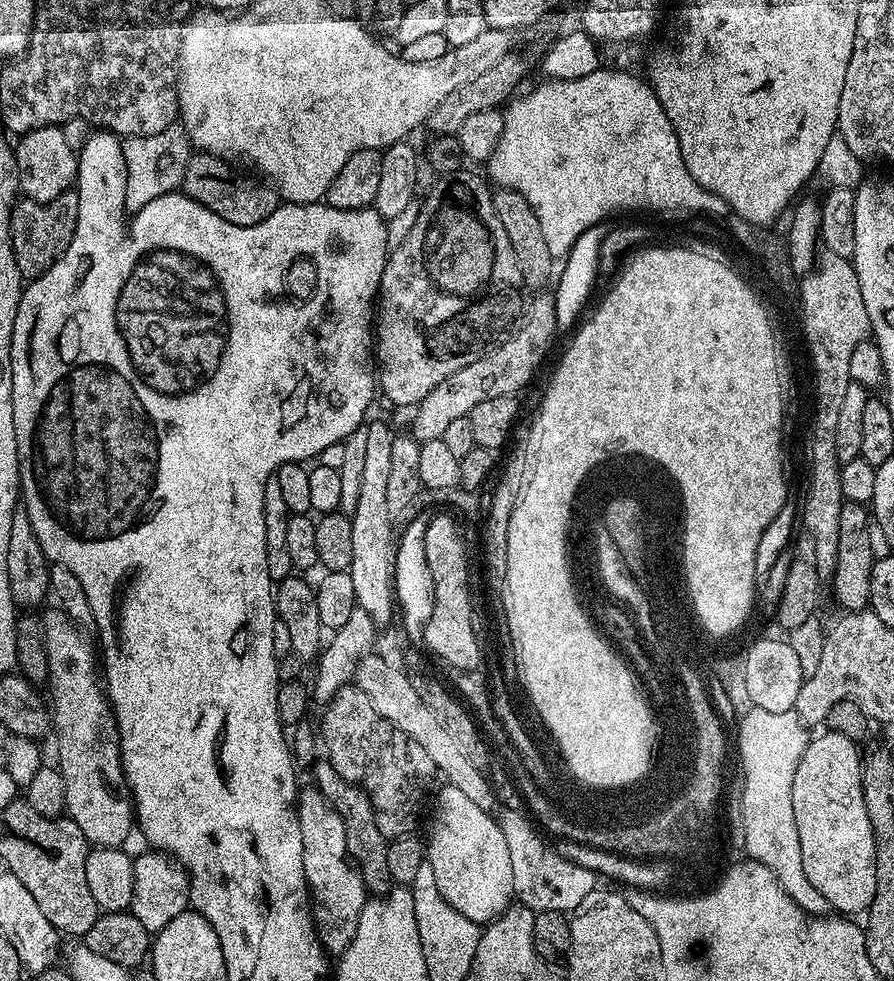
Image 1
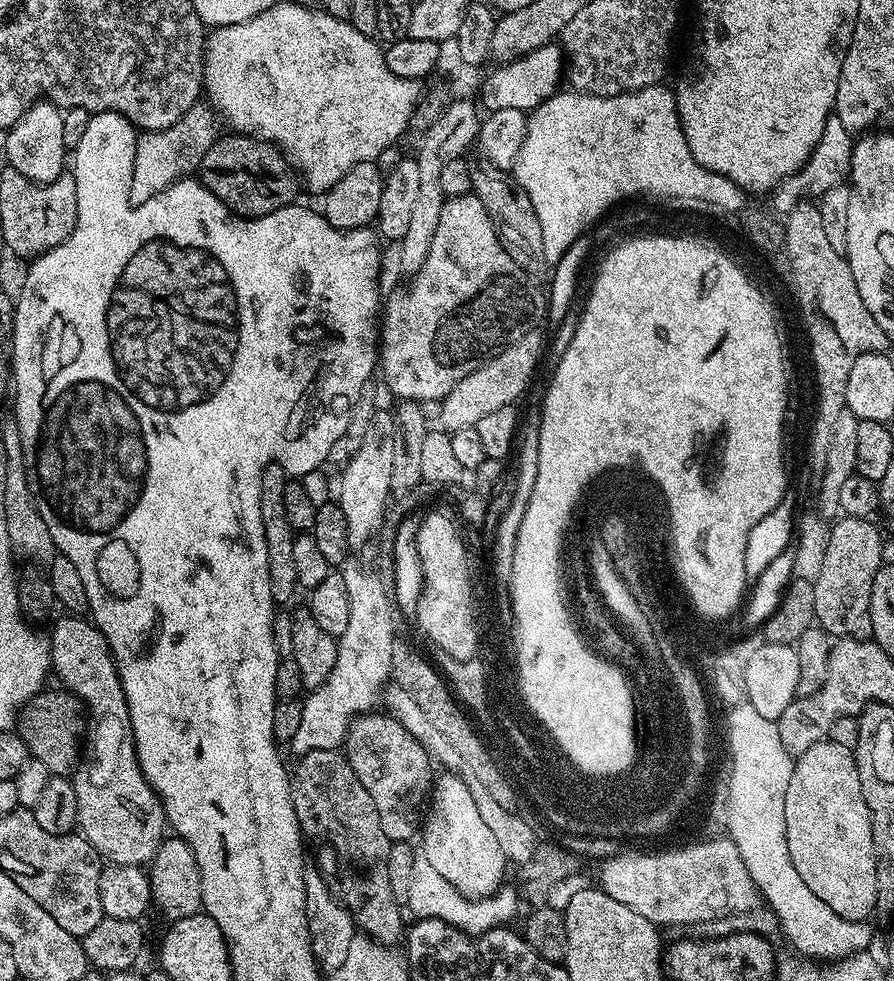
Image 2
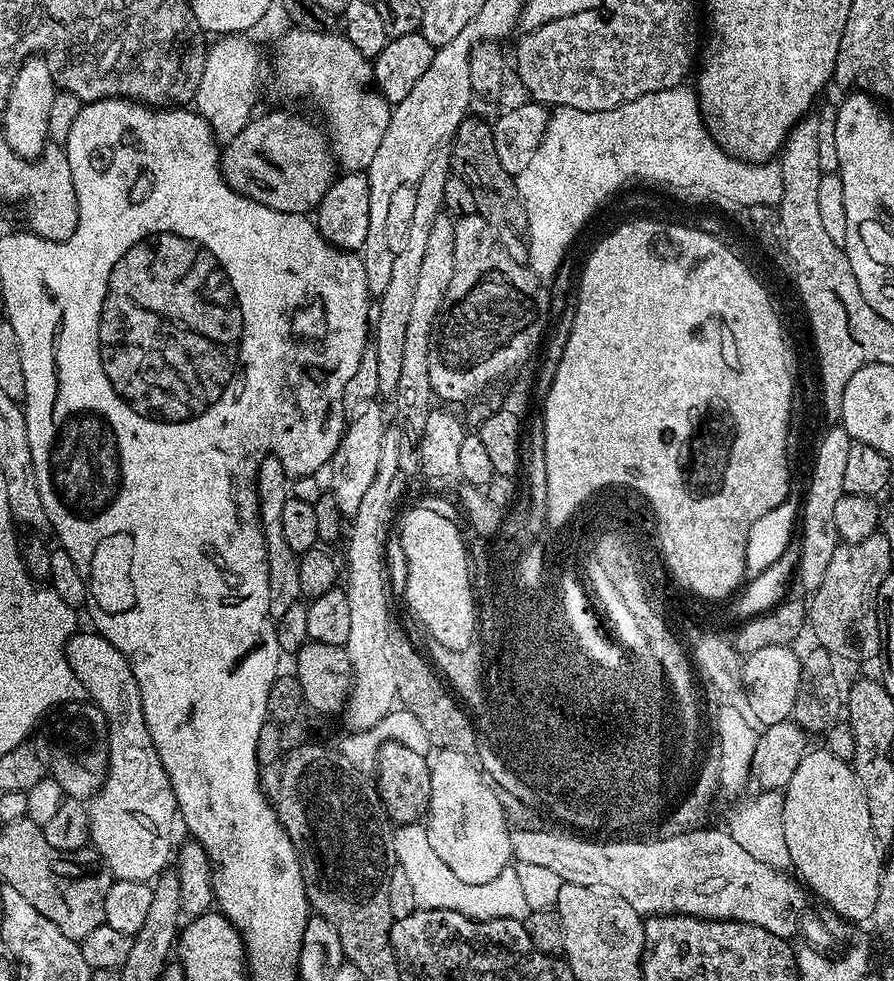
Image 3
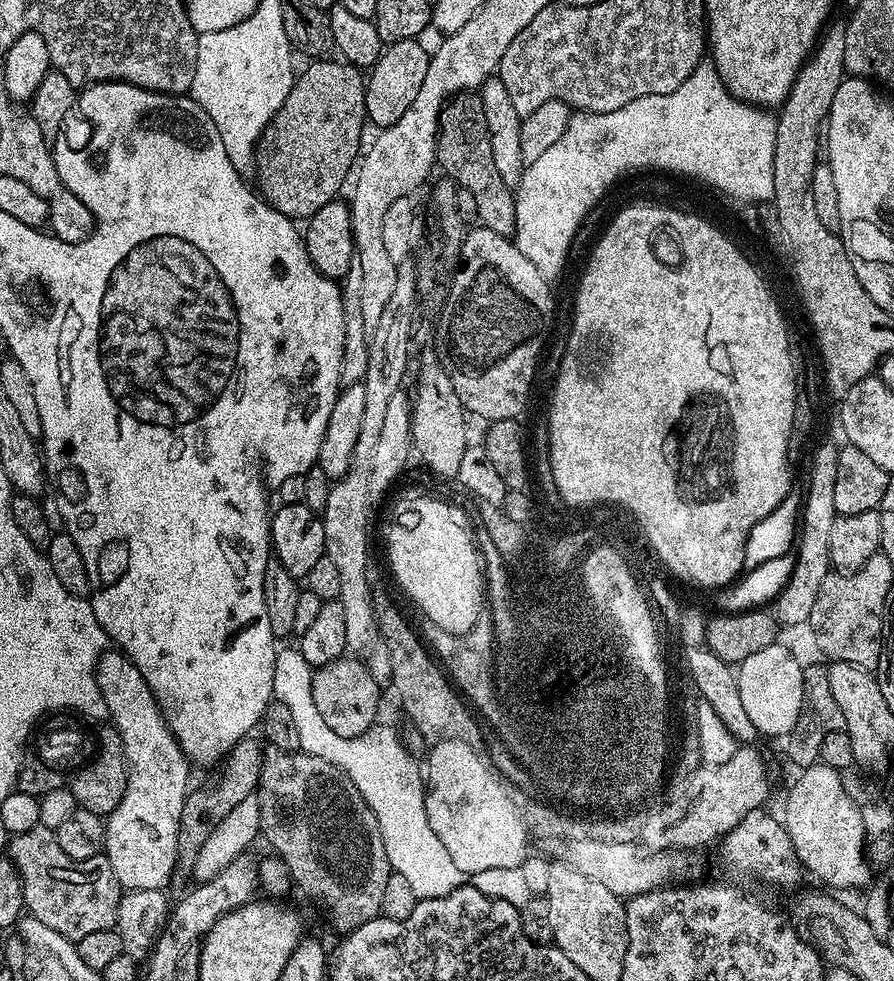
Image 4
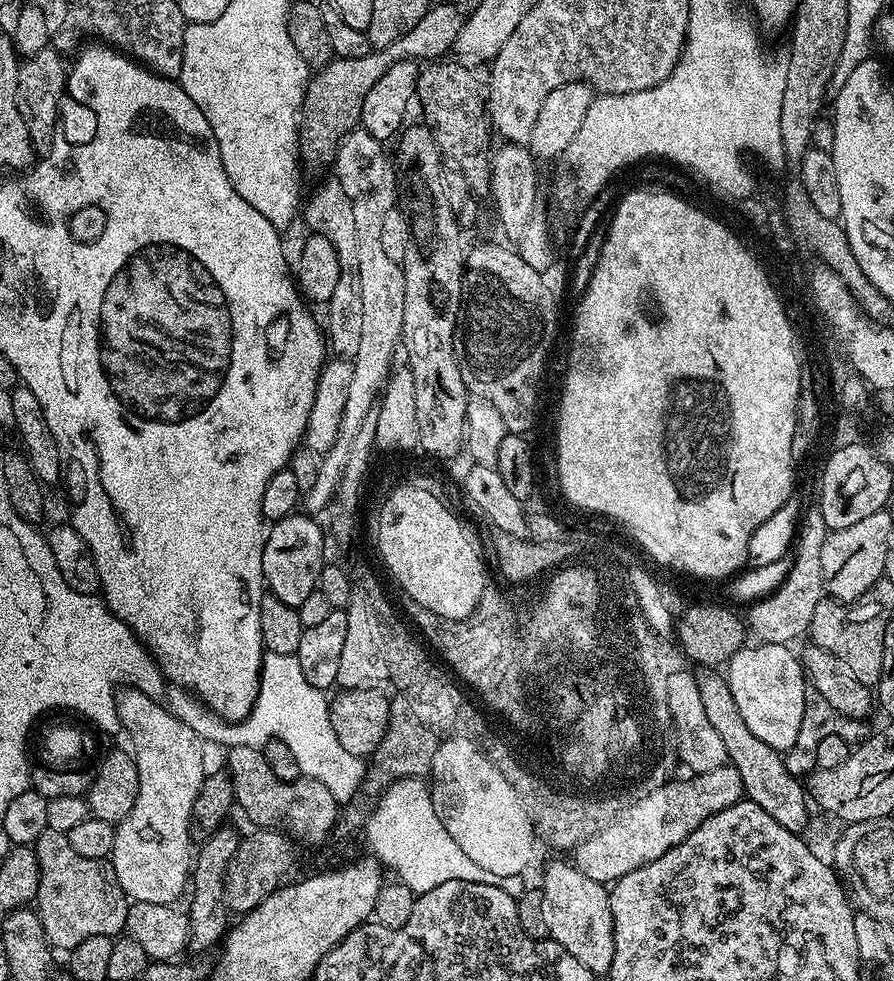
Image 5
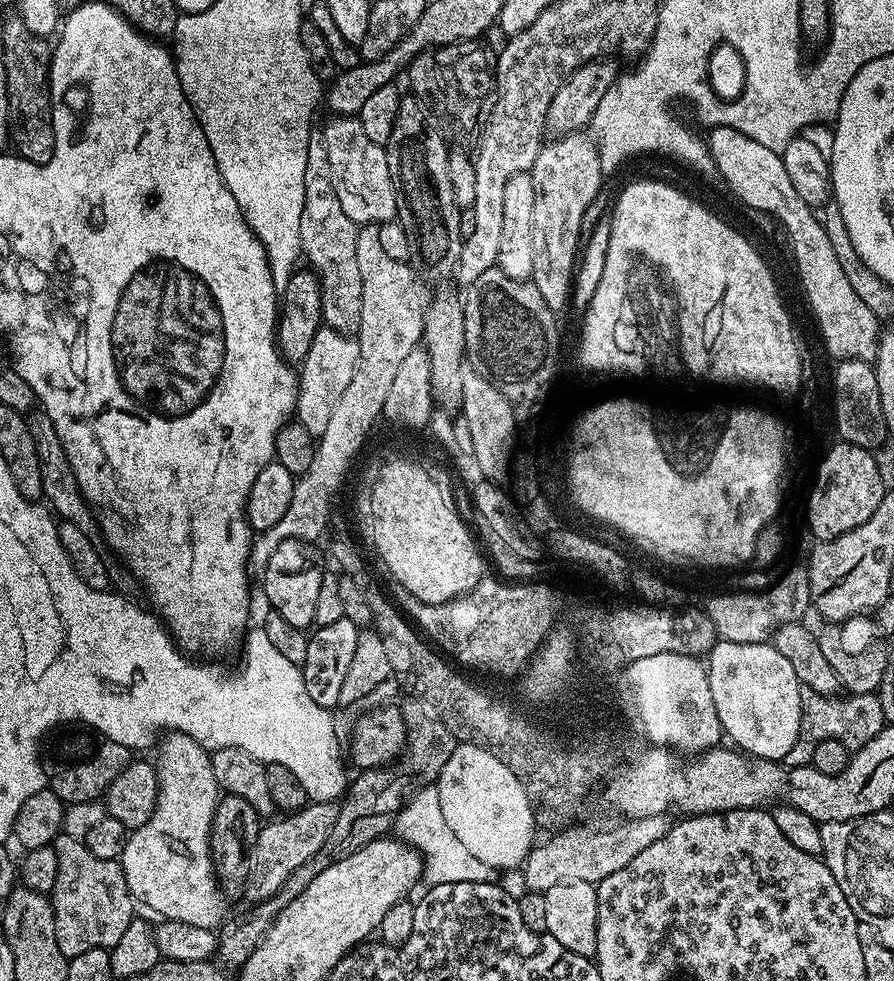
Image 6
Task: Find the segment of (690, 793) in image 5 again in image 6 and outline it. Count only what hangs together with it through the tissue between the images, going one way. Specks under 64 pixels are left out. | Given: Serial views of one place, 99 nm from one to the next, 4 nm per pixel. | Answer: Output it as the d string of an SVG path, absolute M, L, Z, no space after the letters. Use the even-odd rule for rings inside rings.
M647 816L633 820L627 827L601 833L600 836L574 838L574 835L569 835L555 842L533 847L522 865L523 887L530 892L545 893L550 890L550 886L558 886L562 882L590 882L597 885L602 878L614 874L614 870L622 870L622 866L626 866L635 855L646 850L650 842L658 842L658 838L662 838L662 834L669 830L670 824L666 821L664 816Z

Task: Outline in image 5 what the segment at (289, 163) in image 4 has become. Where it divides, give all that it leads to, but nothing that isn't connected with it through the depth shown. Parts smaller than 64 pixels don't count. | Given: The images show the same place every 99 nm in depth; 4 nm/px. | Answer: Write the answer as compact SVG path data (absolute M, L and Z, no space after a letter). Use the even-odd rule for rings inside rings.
M433 3L422 22L418 22L414 30L402 34L398 42L390 42L390 46L367 52L362 58L334 58L309 79L300 130L300 151L307 163L309 160L312 164L320 164L323 160L328 162L333 159L344 136L358 128L366 94L370 94L374 82L378 82L390 66L403 60L436 62L455 49L456 39L466 19L465 13L457 8L452 4Z

